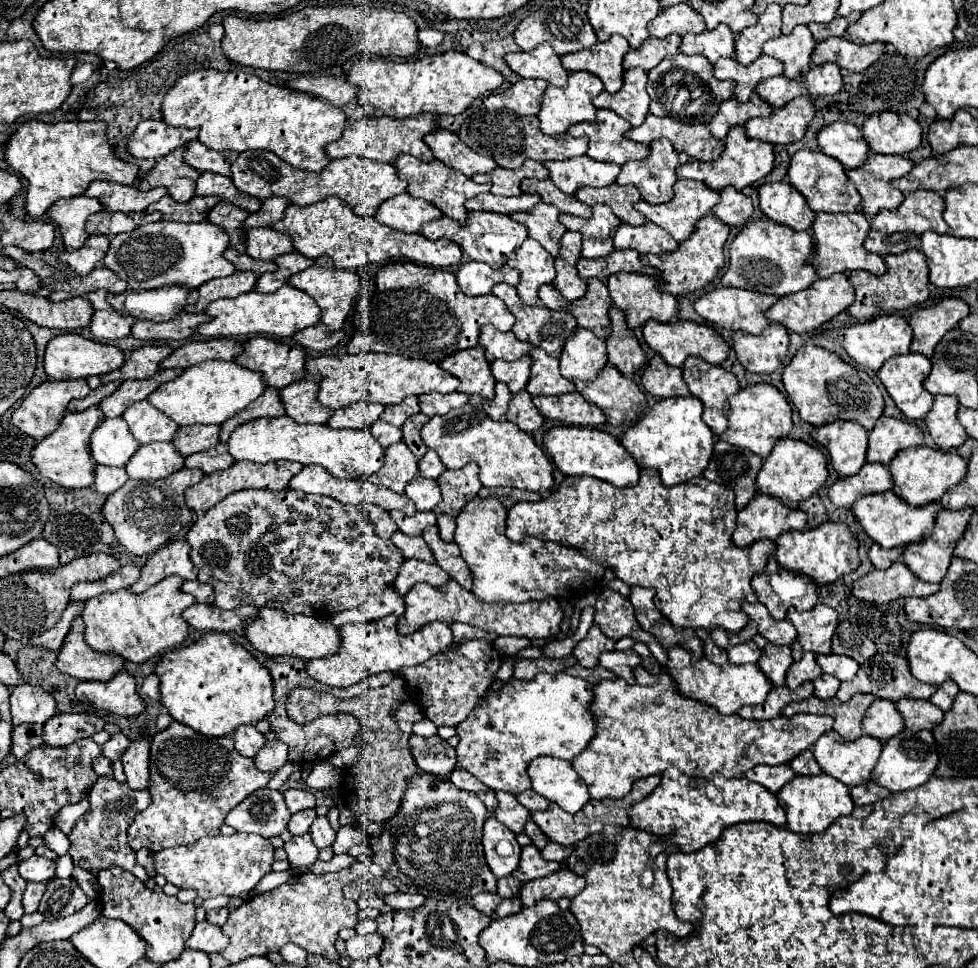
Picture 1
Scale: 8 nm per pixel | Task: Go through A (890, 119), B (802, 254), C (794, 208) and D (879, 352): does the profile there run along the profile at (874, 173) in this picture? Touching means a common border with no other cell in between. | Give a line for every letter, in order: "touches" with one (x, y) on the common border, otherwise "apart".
A: touches (889, 154)
B: apart
C: apart
D: apart

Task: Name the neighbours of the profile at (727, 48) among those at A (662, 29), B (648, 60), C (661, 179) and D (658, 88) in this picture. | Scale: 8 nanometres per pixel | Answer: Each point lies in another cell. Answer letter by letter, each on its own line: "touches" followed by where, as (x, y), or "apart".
A: touches (694, 32)
B: touches (680, 43)
C: apart
D: touches (697, 54)

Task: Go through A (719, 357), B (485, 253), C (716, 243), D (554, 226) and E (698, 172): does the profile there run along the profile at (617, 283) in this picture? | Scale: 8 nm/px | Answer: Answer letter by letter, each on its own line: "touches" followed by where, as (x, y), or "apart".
A: touches (658, 320)
B: apart
C: touches (665, 289)
D: apart
E: apart

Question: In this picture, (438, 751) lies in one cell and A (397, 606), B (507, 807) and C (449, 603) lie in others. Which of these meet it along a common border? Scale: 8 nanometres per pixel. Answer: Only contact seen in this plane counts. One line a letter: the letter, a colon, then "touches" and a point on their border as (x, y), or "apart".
A: apart
B: apart
C: apart

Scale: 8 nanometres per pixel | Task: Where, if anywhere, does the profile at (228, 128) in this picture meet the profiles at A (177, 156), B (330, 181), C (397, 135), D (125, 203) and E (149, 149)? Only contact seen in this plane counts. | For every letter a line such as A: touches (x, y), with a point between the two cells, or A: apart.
A: apart
B: touches (284, 160)
C: touches (334, 140)
D: apart
E: touches (175, 126)

